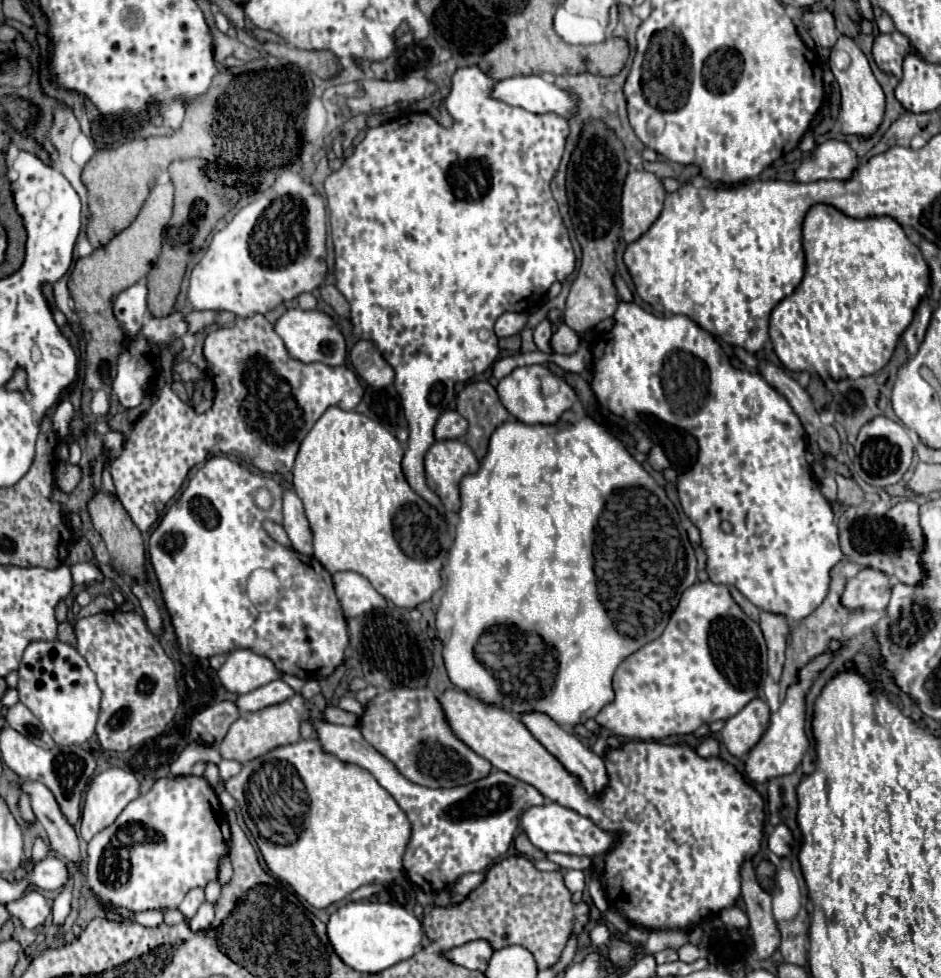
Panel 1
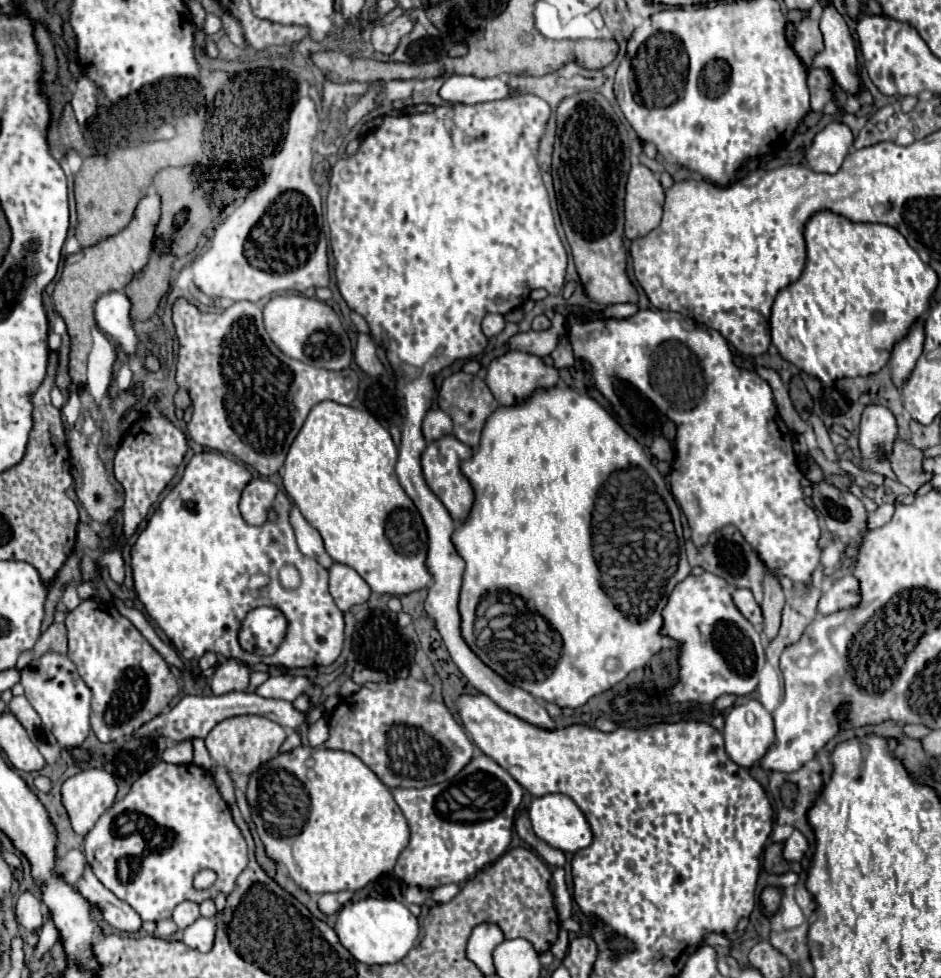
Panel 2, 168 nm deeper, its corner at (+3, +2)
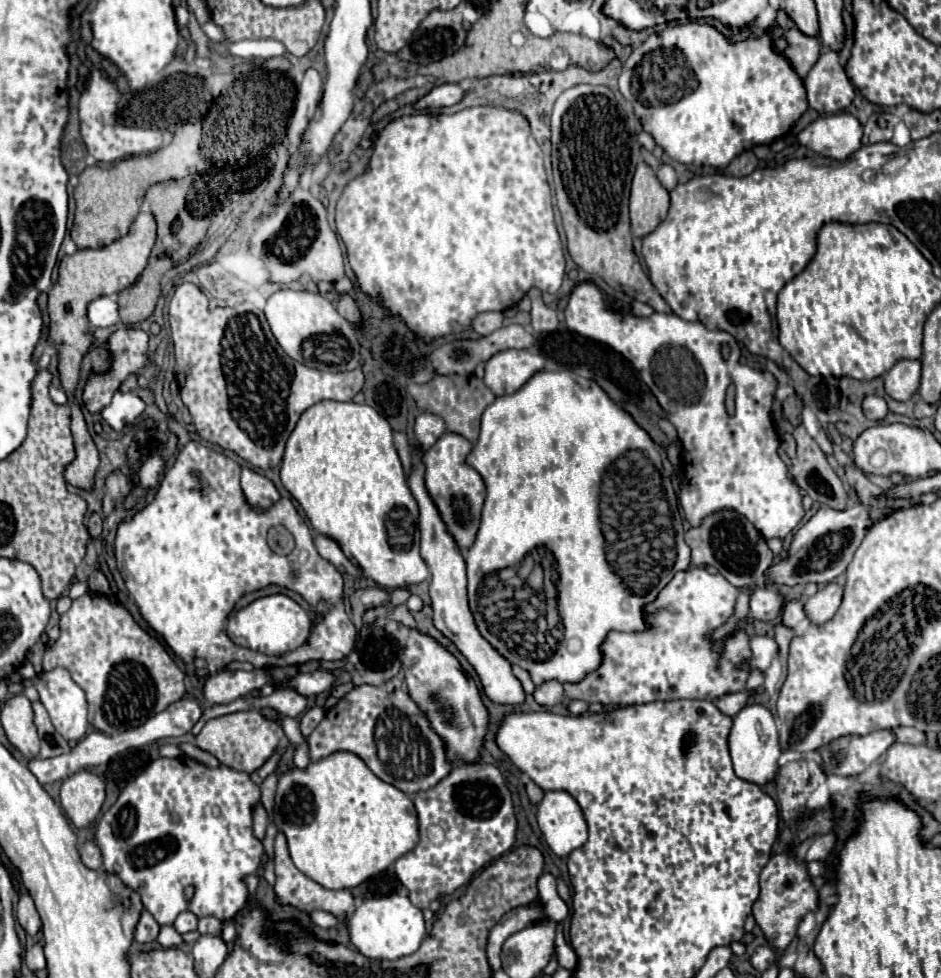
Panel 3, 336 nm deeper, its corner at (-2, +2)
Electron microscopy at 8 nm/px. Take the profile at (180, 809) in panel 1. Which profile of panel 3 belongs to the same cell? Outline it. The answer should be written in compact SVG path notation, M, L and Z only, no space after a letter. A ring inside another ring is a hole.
M185 756L181 760L151 760L141 774L129 781L117 802L101 816L97 824L95 844L103 854L103 870L107 874L117 874L127 888L135 890L157 924L173 924L183 910L191 910L199 918L233 918L247 900L247 886L241 878L259 868L263 854L263 844L253 836L251 808L255 800L259 800L259 786L253 784L245 772L237 772L227 766L207 768ZM191 884L195 886L195 896L187 904L183 890Z

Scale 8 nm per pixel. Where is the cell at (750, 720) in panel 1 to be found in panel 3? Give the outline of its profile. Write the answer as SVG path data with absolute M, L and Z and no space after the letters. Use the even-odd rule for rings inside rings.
M749 704L741 708L741 712L733 718L733 728L729 734L729 750L733 758L735 774L747 782L755 782L759 786L767 784L777 774L777 760L779 760L779 734L775 726L773 714L761 704Z

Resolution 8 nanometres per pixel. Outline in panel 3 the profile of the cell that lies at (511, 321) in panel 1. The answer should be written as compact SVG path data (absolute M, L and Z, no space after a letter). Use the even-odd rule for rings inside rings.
M483 312L473 322L473 330L479 336L489 336L491 332L499 330L501 326L503 326L503 314L501 312Z

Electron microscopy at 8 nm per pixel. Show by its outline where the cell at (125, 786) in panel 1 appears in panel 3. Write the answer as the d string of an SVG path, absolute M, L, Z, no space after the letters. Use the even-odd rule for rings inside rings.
M79 770L63 780L59 800L71 822L77 828L87 828L105 802L105 780L89 770Z

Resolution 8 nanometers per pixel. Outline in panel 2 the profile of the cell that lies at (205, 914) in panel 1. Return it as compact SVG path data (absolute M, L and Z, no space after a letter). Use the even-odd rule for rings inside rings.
M198 918L192 926L182 932L182 942L198 952L210 952L214 946L216 922L210 918Z

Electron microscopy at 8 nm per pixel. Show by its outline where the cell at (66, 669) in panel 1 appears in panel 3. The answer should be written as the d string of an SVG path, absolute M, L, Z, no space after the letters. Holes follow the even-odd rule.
M53 668L49 672L39 674L39 678L35 682L35 688L39 692L39 700L43 702L43 706L49 712L49 718L51 718L55 730L69 742L79 742L81 738L85 738L87 726L89 726L87 698L85 698L83 688L71 678L69 670L67 668Z

